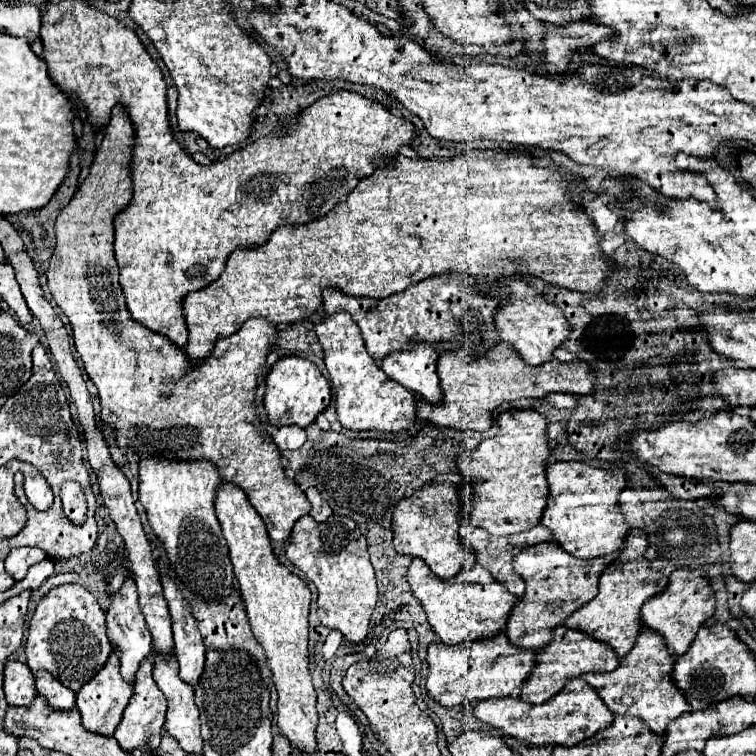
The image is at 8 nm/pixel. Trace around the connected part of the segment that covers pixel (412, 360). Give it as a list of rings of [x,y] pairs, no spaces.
[[[410,343],[408,351],[392,353],[380,361],[380,369],[406,389],[424,397],[430,405],[442,403],[440,379],[436,373],[438,351],[428,343]]]

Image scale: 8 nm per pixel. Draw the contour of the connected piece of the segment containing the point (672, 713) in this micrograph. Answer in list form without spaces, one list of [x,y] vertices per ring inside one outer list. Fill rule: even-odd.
[[[642,631],[636,639],[634,649],[620,659],[620,665],[612,673],[604,675],[582,675],[586,683],[590,683],[596,693],[600,693],[602,701],[614,715],[636,715],[646,721],[646,725],[656,731],[656,735],[664,735],[670,721],[678,719],[684,711],[688,711],[688,701],[684,693],[672,685],[672,667],[676,663],[676,655],[664,647],[664,639],[654,631]]]

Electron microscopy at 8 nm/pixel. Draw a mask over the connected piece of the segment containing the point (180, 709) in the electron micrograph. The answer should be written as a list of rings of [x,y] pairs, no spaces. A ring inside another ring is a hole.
[[[154,653],[154,681],[156,685],[160,687],[160,691],[166,695],[168,699],[168,715],[166,715],[166,725],[164,729],[178,739],[180,747],[188,753],[202,753],[202,737],[200,737],[200,721],[198,721],[198,707],[192,699],[194,695],[194,687],[184,683],[180,677],[178,677],[178,663],[174,659],[174,653],[172,655],[156,655]]]

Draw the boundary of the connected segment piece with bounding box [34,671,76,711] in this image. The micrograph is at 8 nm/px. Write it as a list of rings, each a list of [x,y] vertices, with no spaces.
[[[36,671],[36,691],[48,699],[48,703],[60,711],[76,707],[74,693],[64,687],[56,677],[48,675],[48,671]]]

